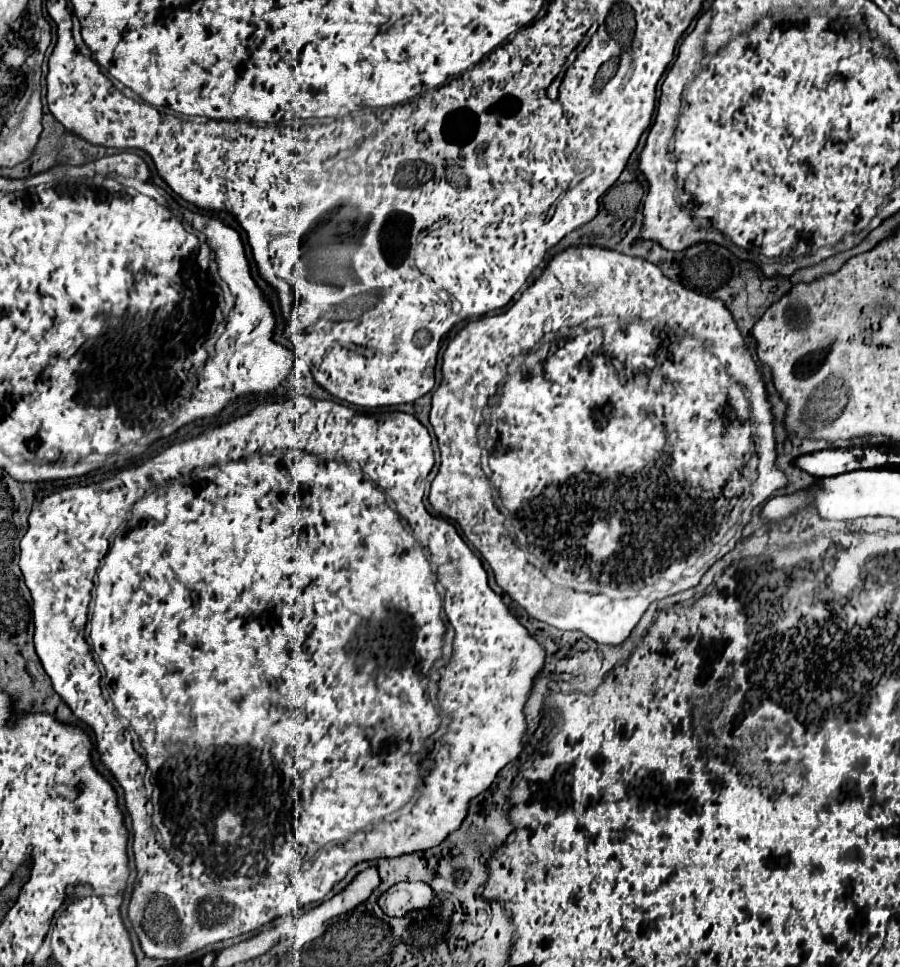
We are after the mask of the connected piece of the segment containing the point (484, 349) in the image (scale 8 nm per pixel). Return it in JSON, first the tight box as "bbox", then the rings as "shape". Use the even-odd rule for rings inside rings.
{"bbox":[428,247,786,645],"shape":[[[568,247],[548,263],[542,275],[520,295],[520,299],[512,307],[508,307],[504,313],[470,321],[450,341],[444,353],[442,373],[444,373],[444,379],[440,387],[434,391],[432,411],[430,411],[430,423],[434,427],[440,453],[442,453],[440,457],[442,463],[436,479],[432,481],[432,489],[428,497],[430,505],[434,507],[436,513],[456,521],[462,527],[466,539],[488,561],[490,569],[494,571],[496,583],[516,603],[520,603],[530,617],[564,631],[578,629],[598,643],[606,643],[606,645],[622,643],[630,635],[630,631],[638,625],[642,613],[652,601],[658,601],[666,595],[674,595],[678,591],[698,585],[698,581],[708,571],[708,567],[738,543],[744,523],[748,523],[751,519],[752,510],[772,498],[774,489],[780,489],[786,485],[784,473],[780,473],[774,467],[774,459],[776,459],[774,417],[771,404],[767,399],[767,391],[756,369],[756,363],[746,351],[746,341],[740,335],[730,311],[720,299],[710,299],[692,289],[684,289],[680,283],[670,281],[656,265],[638,257],[628,257],[602,247]],[[658,319],[662,323],[666,323],[668,319],[668,323],[672,325],[652,323]],[[636,381],[644,381],[644,385],[638,387]],[[752,489],[753,499],[748,503]],[[494,494],[500,495],[500,501],[504,503],[504,507],[510,511],[512,517],[520,521],[522,531],[527,533],[527,544],[524,547],[519,547],[516,541],[506,533],[504,515],[494,503]],[[690,533],[700,533],[700,541],[690,541]],[[658,567],[662,569],[660,581],[664,581],[664,585],[660,583],[660,587],[658,587],[658,573],[654,573],[654,569]]]}

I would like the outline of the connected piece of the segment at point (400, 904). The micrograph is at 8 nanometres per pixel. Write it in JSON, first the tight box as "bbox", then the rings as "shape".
{"bbox":[378,881,436,915],"shape":[[[402,881],[392,885],[378,897],[378,905],[386,915],[404,915],[410,909],[434,907],[436,897],[432,889],[422,881]]]}

